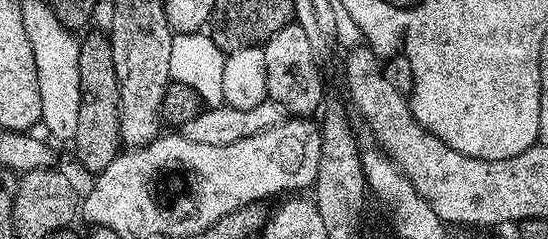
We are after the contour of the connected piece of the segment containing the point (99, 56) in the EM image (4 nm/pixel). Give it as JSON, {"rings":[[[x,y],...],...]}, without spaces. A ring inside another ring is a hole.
{"rings":[[[102,32],[92,33],[88,38],[80,41],[78,55],[78,75],[80,76],[80,106],[78,107],[78,131],[74,138],[76,157],[84,169],[89,169],[92,175],[101,173],[121,152],[122,142],[119,133],[119,93],[118,80],[114,71],[114,58],[111,54],[109,38]]]}

